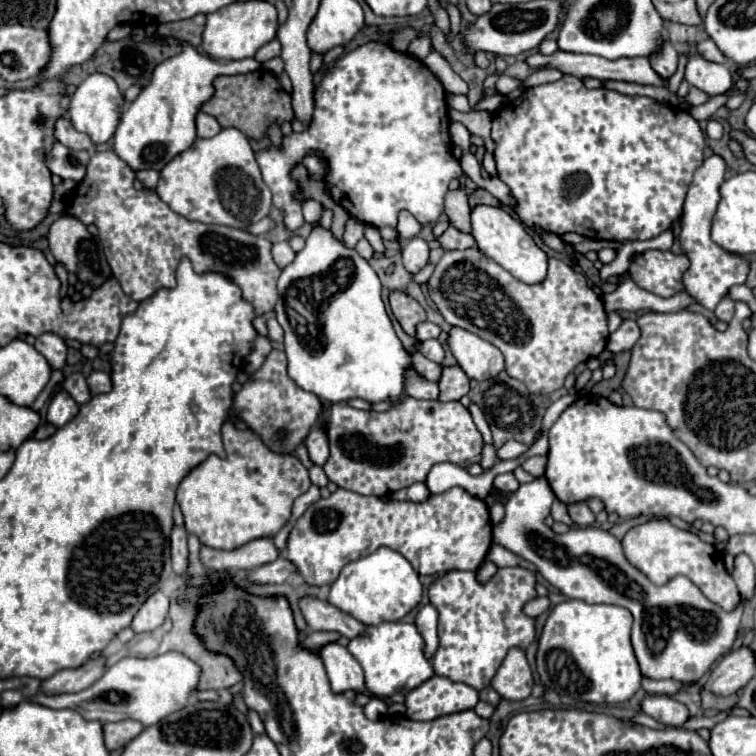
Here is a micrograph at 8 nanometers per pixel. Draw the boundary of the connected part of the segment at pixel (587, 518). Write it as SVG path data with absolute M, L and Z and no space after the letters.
M586 502L570 504L570 506L568 506L568 514L572 516L572 520L574 520L578 526L592 526L594 520L596 520L594 512L588 508Z

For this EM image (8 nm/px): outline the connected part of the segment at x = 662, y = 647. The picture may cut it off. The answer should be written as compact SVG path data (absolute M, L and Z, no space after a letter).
M544 476L530 484L522 484L506 500L504 518L492 526L494 544L532 562L538 572L568 598L578 598L588 604L616 604L628 608L634 616L634 654L646 678L696 682L720 656L732 650L742 606L724 612L686 576L676 576L664 586L652 584L626 560L620 540L606 530L584 528L580 530L580 536L556 534L544 522L554 498L556 496Z

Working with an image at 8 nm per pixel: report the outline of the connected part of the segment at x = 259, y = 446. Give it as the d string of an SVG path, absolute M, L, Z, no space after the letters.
M226 422L222 438L226 458L210 456L196 466L178 488L178 504L188 534L196 534L204 546L234 550L256 538L272 538L288 522L294 500L312 482L296 456L276 456L248 428L238 430Z

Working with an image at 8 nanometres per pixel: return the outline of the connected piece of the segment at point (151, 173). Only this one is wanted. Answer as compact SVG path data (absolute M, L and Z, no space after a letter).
M144 170L144 172L138 172L136 178L142 182L144 188L156 188L160 174L156 170Z

